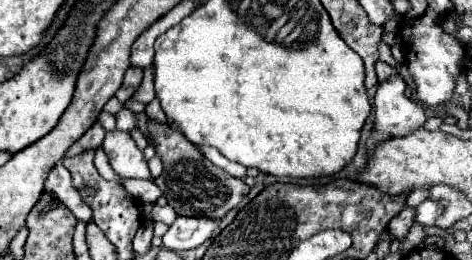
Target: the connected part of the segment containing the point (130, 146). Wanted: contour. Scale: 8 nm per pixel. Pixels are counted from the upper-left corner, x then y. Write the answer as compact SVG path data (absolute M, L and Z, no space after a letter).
M109 131L103 139L103 149L113 171L121 179L151 179L143 151L135 145L129 133Z

